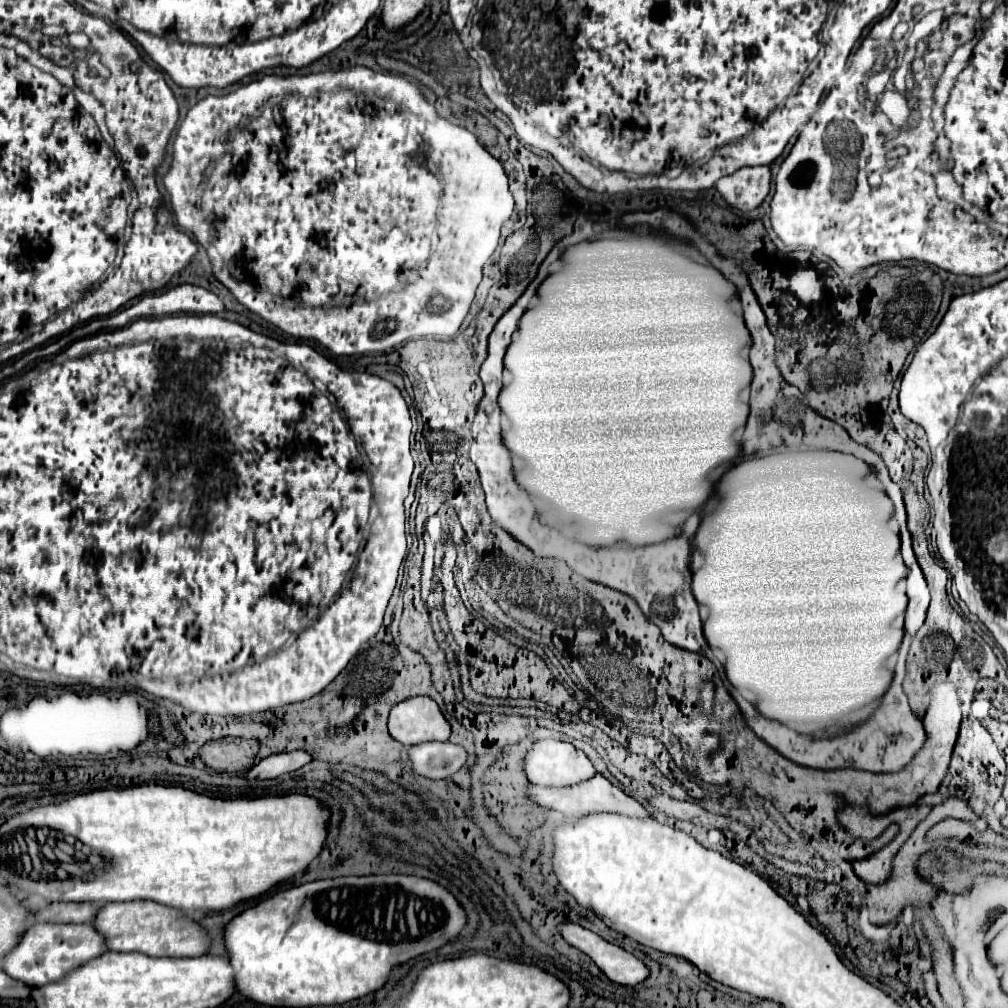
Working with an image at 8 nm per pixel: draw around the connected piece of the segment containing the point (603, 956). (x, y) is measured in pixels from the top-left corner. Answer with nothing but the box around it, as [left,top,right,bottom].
[561,924,649,986]

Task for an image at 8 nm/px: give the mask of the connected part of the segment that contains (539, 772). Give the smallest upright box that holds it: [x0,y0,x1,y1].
[525,738,597,788]

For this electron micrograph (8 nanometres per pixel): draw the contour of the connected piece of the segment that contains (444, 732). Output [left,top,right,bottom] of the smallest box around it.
[389,696,451,746]

